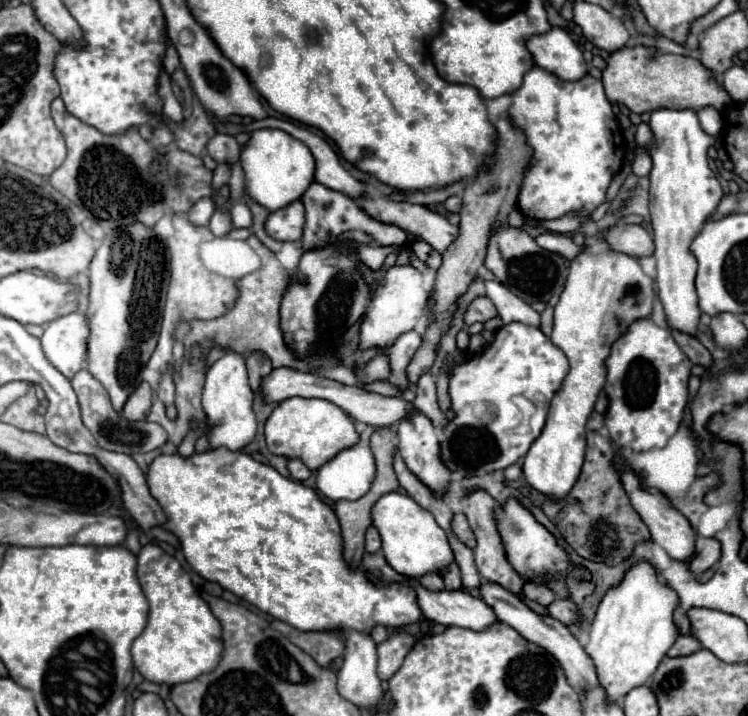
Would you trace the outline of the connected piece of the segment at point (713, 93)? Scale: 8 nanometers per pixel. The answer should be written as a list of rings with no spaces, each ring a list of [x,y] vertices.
[[[626,46],[612,52],[602,72],[602,84],[606,98],[612,104],[624,104],[630,112],[636,114],[652,112],[658,108],[700,110],[704,106],[714,106],[722,110],[732,102],[726,90],[714,78],[714,74],[702,68],[702,64],[696,58],[664,54],[660,50],[652,54],[644,46],[632,46],[632,48]]]

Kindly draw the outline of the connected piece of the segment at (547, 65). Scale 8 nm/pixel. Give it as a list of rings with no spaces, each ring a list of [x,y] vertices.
[[[550,28],[546,34],[526,40],[536,66],[556,74],[562,80],[580,80],[586,74],[582,52],[562,28]]]

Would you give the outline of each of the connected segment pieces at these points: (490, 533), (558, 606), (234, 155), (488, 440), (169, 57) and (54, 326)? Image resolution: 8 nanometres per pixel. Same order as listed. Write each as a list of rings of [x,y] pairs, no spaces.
[[[472,492],[470,496],[462,498],[462,508],[464,508],[464,514],[468,518],[468,524],[472,526],[474,534],[476,534],[476,540],[478,540],[478,546],[474,548],[474,556],[476,556],[476,568],[478,568],[480,576],[484,580],[490,580],[490,582],[496,582],[496,584],[504,586],[506,590],[510,590],[514,594],[520,594],[524,580],[520,578],[520,574],[508,562],[504,542],[502,542],[502,538],[498,534],[498,528],[496,528],[494,510],[498,508],[498,502],[492,500],[486,492]]]
[[[554,600],[550,606],[548,606],[548,614],[560,622],[564,622],[566,626],[568,624],[576,624],[578,622],[578,614],[576,614],[576,604],[572,600]]]
[[[220,132],[210,138],[206,150],[216,162],[234,164],[234,160],[238,160],[238,156],[240,156],[240,146],[238,146],[236,138],[228,136],[228,134],[220,134]]]
[[[512,322],[496,330],[494,340],[480,352],[460,362],[450,372],[450,400],[454,410],[454,420],[450,420],[442,430],[440,442],[440,458],[450,472],[464,472],[468,476],[484,476],[488,472],[504,470],[518,460],[522,460],[530,448],[530,444],[540,436],[546,420],[548,408],[540,408],[534,404],[534,394],[540,392],[546,400],[552,400],[554,392],[560,390],[564,378],[568,374],[568,360],[560,348],[552,344],[548,336],[542,334],[540,328]]]
[[[168,42],[168,50],[166,50],[166,58],[164,58],[164,70],[166,70],[166,72],[172,76],[176,68],[180,68],[178,52],[172,48],[172,42]]]
[[[76,310],[68,316],[60,316],[48,324],[42,336],[42,350],[46,358],[68,380],[86,366],[90,326],[86,314]]]

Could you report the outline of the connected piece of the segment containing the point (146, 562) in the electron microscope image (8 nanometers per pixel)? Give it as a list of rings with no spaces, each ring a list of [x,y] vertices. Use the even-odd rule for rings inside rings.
[[[146,544],[138,554],[138,580],[148,598],[150,616],[144,632],[132,644],[134,668],[146,680],[168,686],[190,682],[202,672],[210,672],[222,654],[222,626],[198,596],[180,562],[160,546]]]

